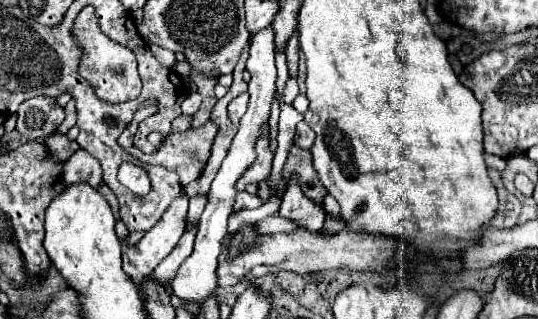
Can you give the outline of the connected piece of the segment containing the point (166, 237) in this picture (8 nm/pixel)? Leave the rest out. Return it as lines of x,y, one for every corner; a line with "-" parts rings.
182,193
180,199
172,201
168,211
162,215
162,221
152,227
136,247
122,249
126,275
136,283
136,287
142,287
144,281
152,277
154,267
176,247
186,229
186,211
188,199

